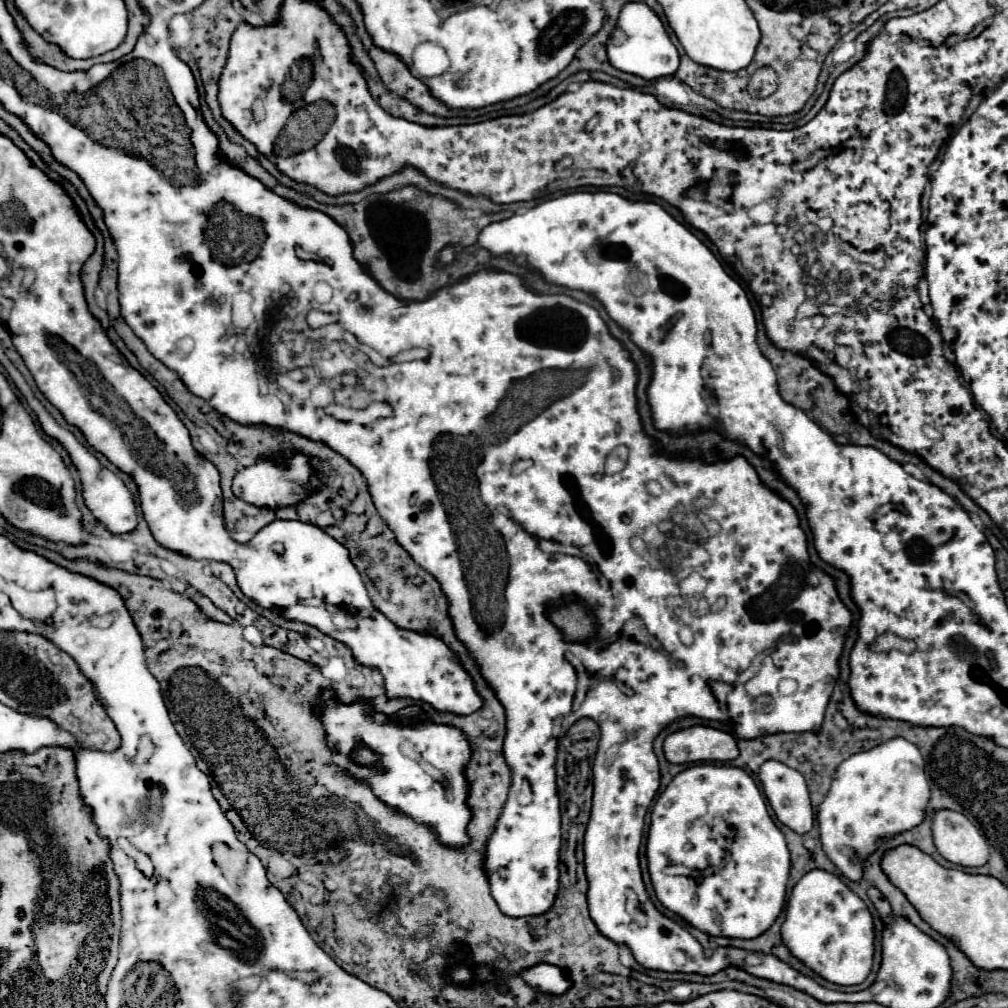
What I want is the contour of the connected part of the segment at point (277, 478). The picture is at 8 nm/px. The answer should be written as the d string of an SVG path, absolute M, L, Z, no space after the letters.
M260 458L254 466L236 472L232 480L232 492L248 504L276 508L292 502L294 484L286 470L278 468L266 458Z

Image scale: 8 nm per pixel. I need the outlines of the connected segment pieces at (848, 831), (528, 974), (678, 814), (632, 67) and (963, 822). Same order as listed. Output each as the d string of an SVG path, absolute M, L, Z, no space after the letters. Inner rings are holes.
M897 737L868 752L858 752L838 766L832 780L832 798L824 798L818 806L816 820L822 848L844 878L860 882L862 862L878 848L878 838L892 838L916 828L926 816L928 800L930 779L914 744Z
M536 964L530 970L526 970L522 976L530 986L548 994L564 994L572 986L564 970L550 964Z
M714 764L690 766L674 776L674 780L658 796L650 818L652 820L646 840L648 872L656 898L664 908L710 936L756 938L774 924L786 903L790 854L784 834L770 818L766 802L754 778L746 770ZM686 842L694 844L690 852L684 850ZM706 868L714 868L714 872L700 880L692 878L692 872L704 872Z
M630 2L622 8L618 24L608 40L608 60L614 68L636 74L646 80L656 80L664 76L672 76L678 70L678 50L670 42L660 18L644 4L644 2Z
M954 810L936 812L932 820L932 834L938 852L948 862L968 868L988 862L988 842L964 814Z

